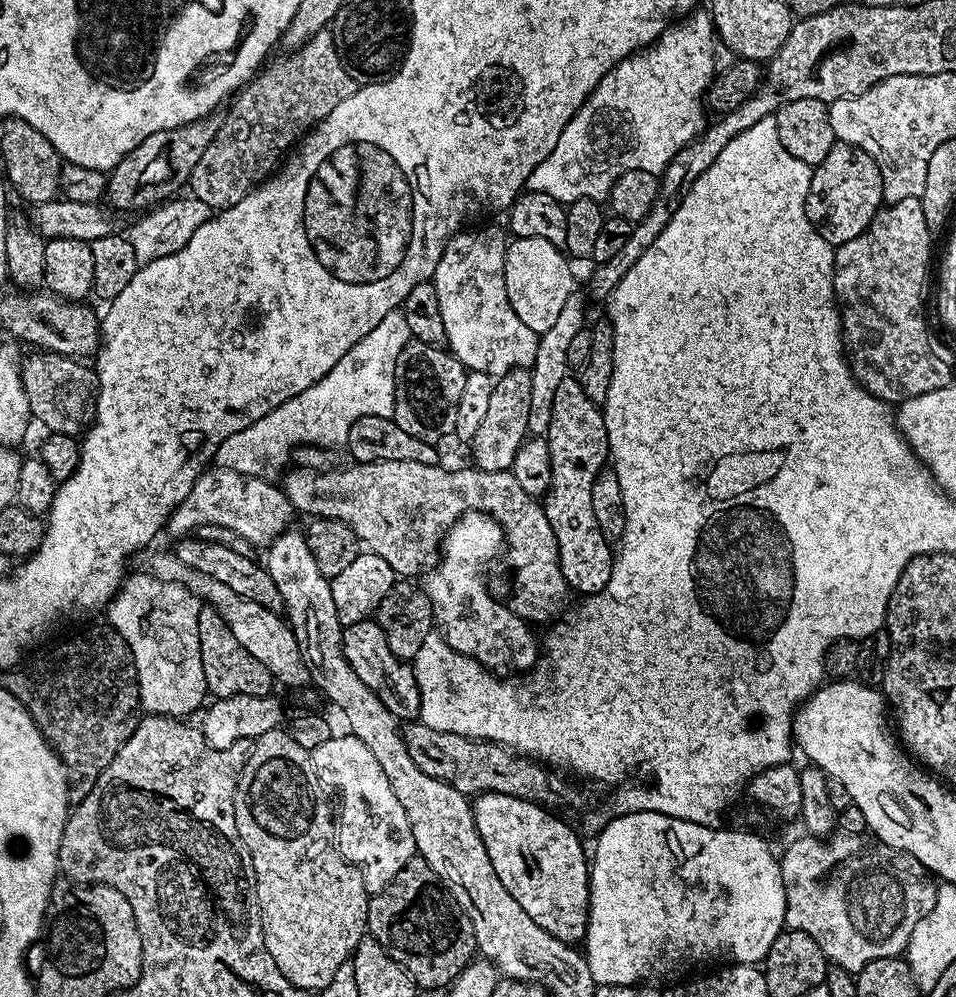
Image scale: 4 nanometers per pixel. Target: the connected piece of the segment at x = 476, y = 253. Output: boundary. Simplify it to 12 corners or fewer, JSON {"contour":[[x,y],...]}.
{"contour":[[457,232],[430,281],[468,372],[531,369],[510,306],[505,233]]}

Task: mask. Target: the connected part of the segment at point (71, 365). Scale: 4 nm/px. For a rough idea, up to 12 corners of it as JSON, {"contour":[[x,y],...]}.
{"contour":[[33,351],[20,373],[49,433],[79,437],[96,419],[87,363]]}

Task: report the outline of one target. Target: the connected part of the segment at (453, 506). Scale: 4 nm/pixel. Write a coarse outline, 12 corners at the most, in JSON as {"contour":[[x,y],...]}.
{"contour":[[353,463],[282,489],[400,578],[465,512],[499,522],[495,595],[533,625],[570,589],[543,503],[510,470]]}

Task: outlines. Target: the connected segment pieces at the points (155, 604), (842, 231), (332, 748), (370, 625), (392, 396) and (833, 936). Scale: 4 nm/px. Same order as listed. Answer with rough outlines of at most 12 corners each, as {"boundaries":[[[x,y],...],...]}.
{"boundaries":[[[129,575],[107,623],[134,654],[145,713],[188,718],[208,687],[201,601]],[[838,142],[813,167],[806,214],[828,244],[884,203],[866,150]],[[357,736],[313,750],[344,799],[340,855],[381,892],[417,855],[394,790]],[[375,619],[344,628],[350,670],[397,720],[420,715],[416,669]],[[386,314],[310,390],[226,438],[215,463],[272,478],[296,447],[391,420],[411,339]],[[868,834],[779,857],[785,925],[853,974],[900,956],[932,873]]]}

